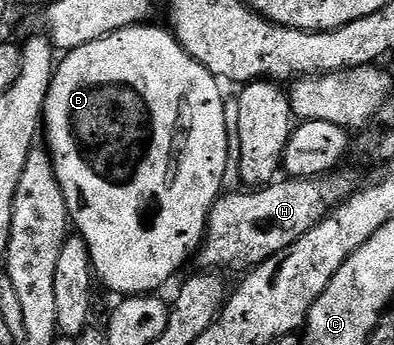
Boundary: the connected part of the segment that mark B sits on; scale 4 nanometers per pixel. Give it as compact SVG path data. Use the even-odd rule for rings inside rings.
M138 24L120 30L117 34L109 34L105 38L95 40L83 48L75 48L64 55L65 58L56 63L51 80L51 88L45 100L43 117L43 138L47 143L49 155L53 157L55 176L59 180L59 188L63 192L63 200L67 204L70 223L76 233L84 240L89 249L89 260L94 275L117 296L149 296L160 286L165 286L185 266L189 257L198 253L201 240L205 237L205 225L209 213L223 193L221 185L225 182L225 173L231 170L231 143L227 136L227 120L225 119L226 95L221 94L222 83L213 77L207 68L203 68L177 42L164 25Z

